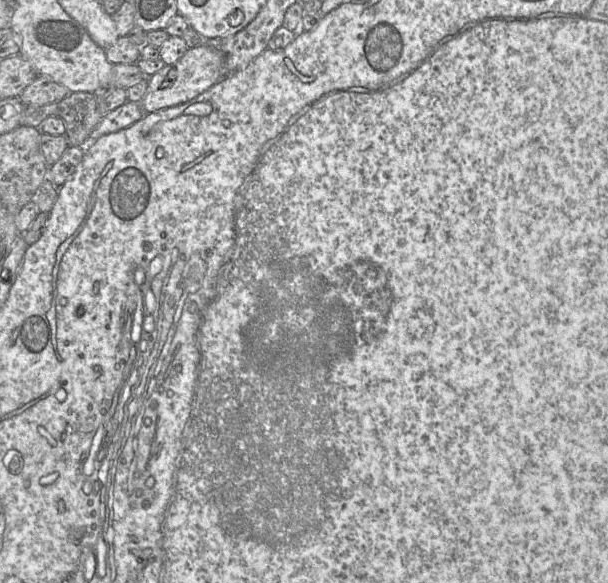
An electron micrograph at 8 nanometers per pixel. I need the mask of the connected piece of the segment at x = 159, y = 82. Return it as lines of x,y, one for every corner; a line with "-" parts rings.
201,44
189,48
174,64
166,64
149,78
149,87
141,101
145,113
186,103
202,94
225,76
225,56
217,47

